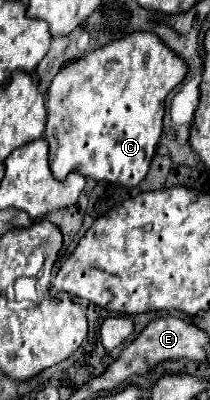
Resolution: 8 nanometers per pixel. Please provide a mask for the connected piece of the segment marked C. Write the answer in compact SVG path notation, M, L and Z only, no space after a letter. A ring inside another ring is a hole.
M133 32L63 66L47 94L45 140L49 142L49 164L53 176L57 180L65 180L67 174L81 172L85 178L105 180L121 186L137 186L149 170L161 136L165 98L177 84L183 82L185 74L187 64L151 32ZM89 162L95 164L95 170L81 170Z

